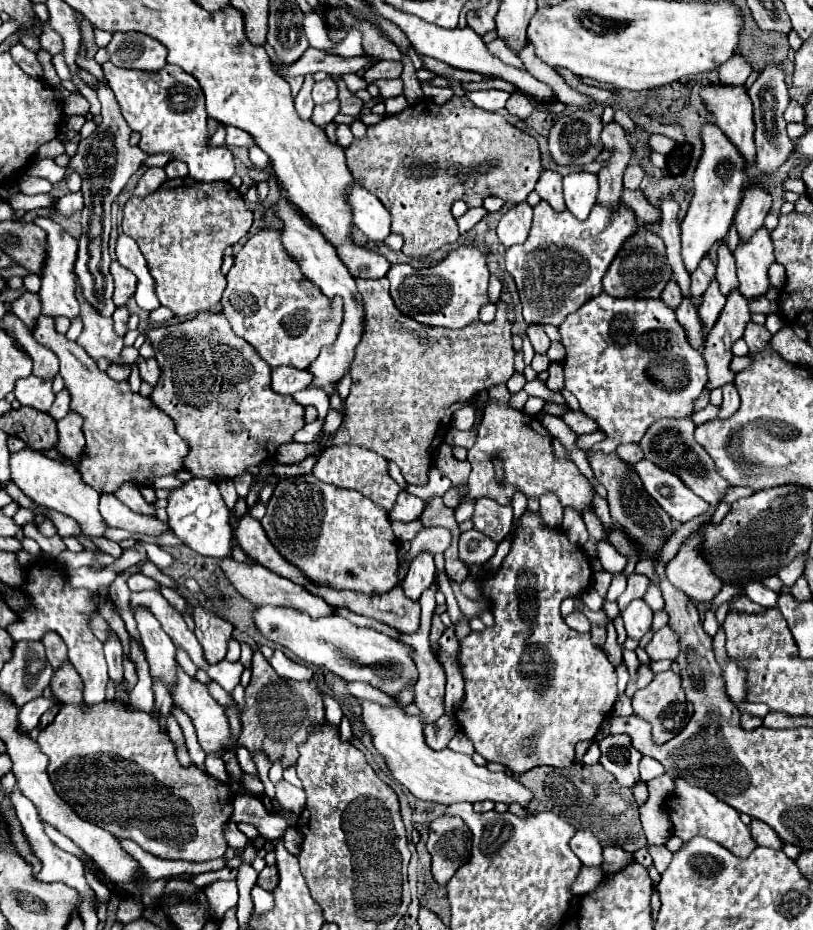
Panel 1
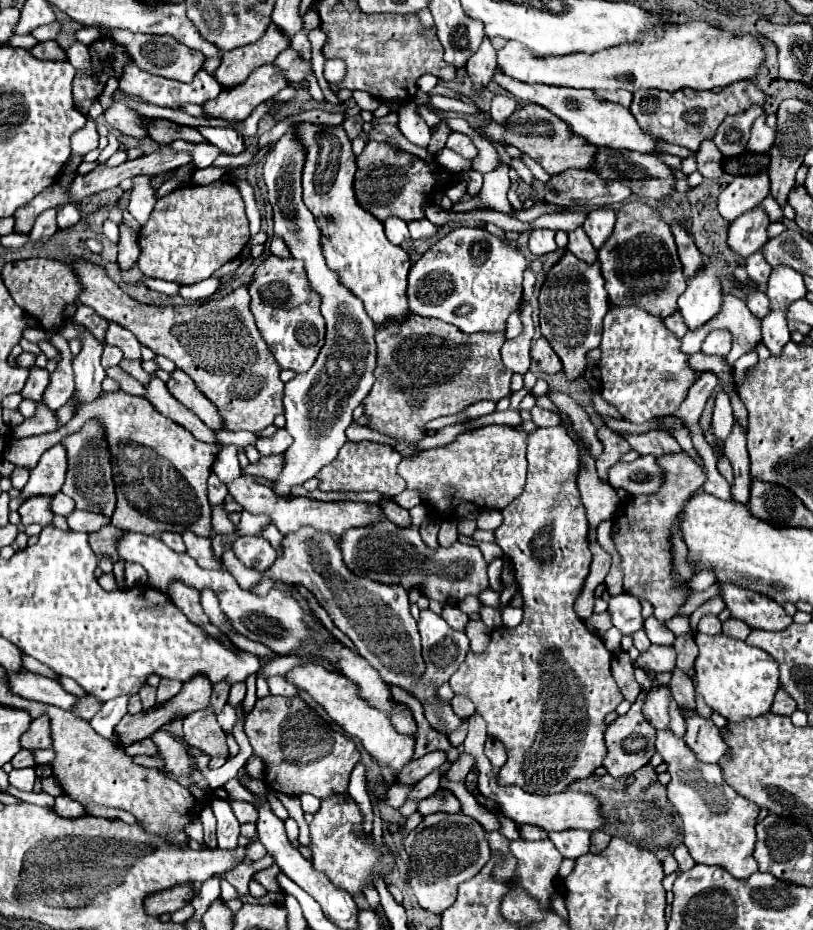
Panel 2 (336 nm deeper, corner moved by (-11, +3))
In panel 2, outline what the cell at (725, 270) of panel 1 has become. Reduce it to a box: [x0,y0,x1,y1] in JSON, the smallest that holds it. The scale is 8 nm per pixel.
[748,290,770,318]

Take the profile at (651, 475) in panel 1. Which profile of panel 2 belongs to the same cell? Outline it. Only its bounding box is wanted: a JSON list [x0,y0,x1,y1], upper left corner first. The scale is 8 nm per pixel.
[608,456,660,494]

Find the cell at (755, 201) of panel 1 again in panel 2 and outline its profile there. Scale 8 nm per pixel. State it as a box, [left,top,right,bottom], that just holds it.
[746,250,772,286]

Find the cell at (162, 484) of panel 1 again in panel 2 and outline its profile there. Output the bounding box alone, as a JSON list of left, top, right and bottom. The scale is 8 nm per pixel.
[212,446,242,482]

